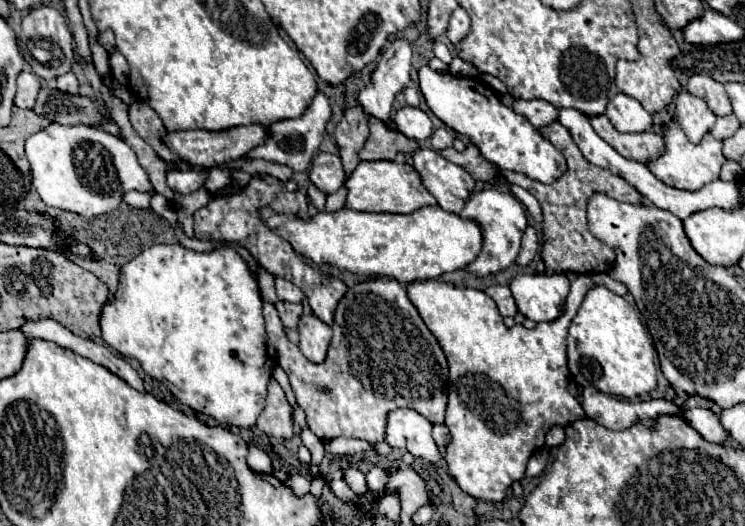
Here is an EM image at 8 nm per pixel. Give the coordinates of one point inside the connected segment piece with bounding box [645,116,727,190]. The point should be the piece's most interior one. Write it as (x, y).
(685, 165)

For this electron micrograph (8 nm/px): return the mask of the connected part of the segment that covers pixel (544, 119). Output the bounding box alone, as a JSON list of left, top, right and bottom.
[501,94,559,128]

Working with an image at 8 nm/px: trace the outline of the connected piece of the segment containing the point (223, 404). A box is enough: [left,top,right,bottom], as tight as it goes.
[101,244,275,430]

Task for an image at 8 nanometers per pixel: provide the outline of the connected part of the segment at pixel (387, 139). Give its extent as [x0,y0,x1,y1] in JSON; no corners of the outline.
[359,118,417,160]

